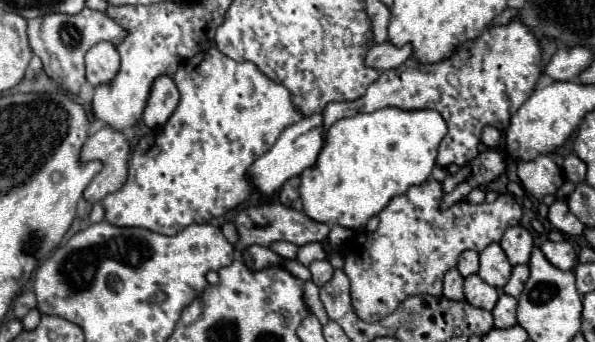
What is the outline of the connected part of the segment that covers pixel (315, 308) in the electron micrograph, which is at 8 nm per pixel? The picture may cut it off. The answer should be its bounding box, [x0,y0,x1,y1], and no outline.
[303,280,329,326]

